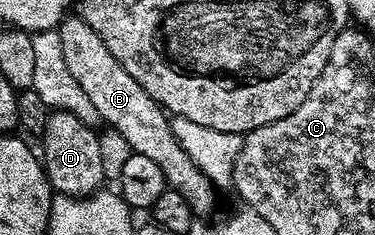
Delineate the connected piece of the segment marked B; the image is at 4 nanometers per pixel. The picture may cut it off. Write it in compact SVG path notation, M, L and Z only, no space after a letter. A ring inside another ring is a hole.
M64 16L57 30L66 66L78 86L85 91L89 102L97 107L100 122L120 132L132 153L140 153L153 159L153 163L161 167L161 175L165 175L167 188L177 191L177 195L182 195L196 218L210 218L207 216L215 209L217 190L205 175L205 171L201 171L201 167L197 167L197 163L189 159L185 147L177 143L171 127L172 118L167 110L148 95L145 87L141 87L141 83L137 83L137 79L133 79L133 75L129 75L129 71L125 71L125 67L121 67L117 59L113 59L113 51L105 47L101 35L97 35L97 31L93 31L93 27L89 27L89 23L85 23L82 17Z

